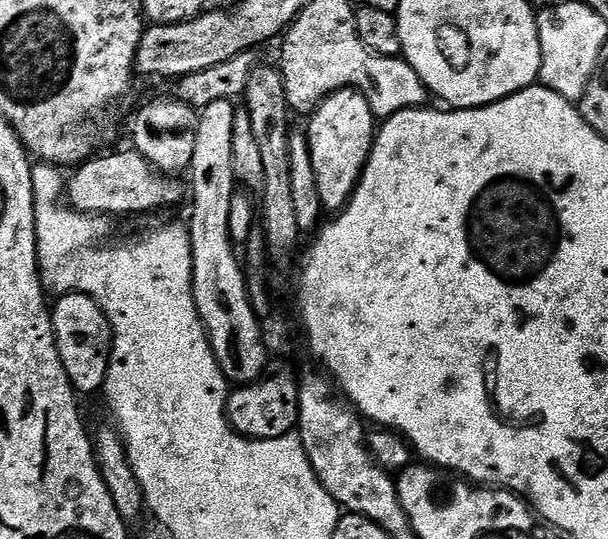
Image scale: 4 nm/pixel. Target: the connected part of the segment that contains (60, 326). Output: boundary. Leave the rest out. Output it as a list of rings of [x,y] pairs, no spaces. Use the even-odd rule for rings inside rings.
[[[66,293],[58,296],[56,301],[57,306],[54,304],[51,309],[53,334],[65,374],[69,376],[69,382],[78,394],[93,393],[96,389],[98,392],[103,385],[102,357],[106,352],[107,338],[111,333],[109,322],[105,320],[105,312],[90,297],[82,293]]]

